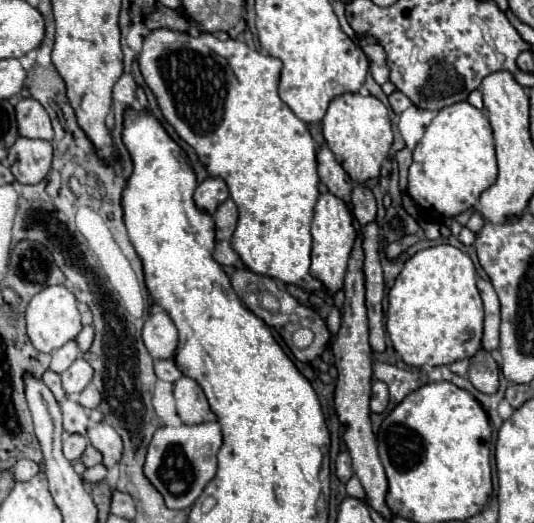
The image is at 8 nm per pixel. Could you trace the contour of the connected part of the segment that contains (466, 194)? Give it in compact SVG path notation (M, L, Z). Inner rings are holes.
M457 102L437 112L413 150L407 192L433 220L455 218L475 206L481 192L495 182L495 176L497 160L487 116L469 102Z

